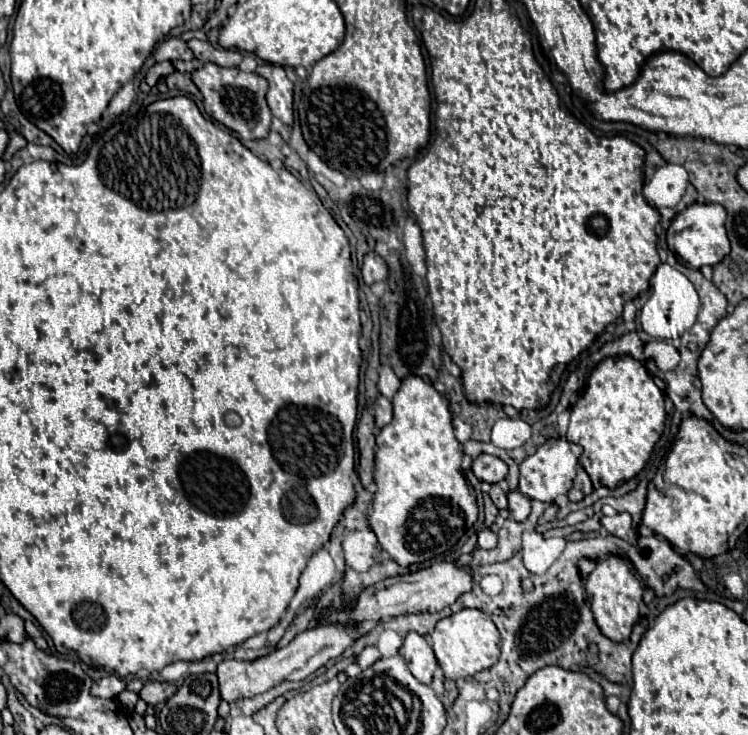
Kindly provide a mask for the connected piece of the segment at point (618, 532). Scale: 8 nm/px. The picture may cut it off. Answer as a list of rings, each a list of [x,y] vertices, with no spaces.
[[[621,512],[621,514],[613,516],[613,518],[603,516],[603,518],[601,518],[601,524],[603,524],[603,528],[605,528],[609,534],[613,534],[613,536],[617,536],[617,538],[621,538],[621,540],[627,540],[627,538],[629,538],[629,532],[631,532],[631,528],[633,528],[631,516],[629,516],[627,512]]]

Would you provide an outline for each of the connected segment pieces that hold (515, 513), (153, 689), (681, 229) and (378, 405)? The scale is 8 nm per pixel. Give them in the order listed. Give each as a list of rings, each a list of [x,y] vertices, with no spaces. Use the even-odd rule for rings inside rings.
[[[509,492],[507,498],[509,498],[511,518],[517,520],[517,522],[523,522],[531,514],[531,502],[529,502],[529,498],[523,496],[521,492]]]
[[[147,682],[143,686],[143,690],[139,692],[139,696],[149,704],[155,706],[159,702],[169,700],[169,696],[173,696],[177,692],[175,684],[167,684],[167,682]]]
[[[691,204],[683,212],[679,212],[669,230],[667,230],[667,244],[669,250],[677,254],[677,258],[689,268],[701,266],[715,266],[729,254],[729,238],[725,230],[725,208],[719,204]]]
[[[379,396],[375,400],[375,426],[383,428],[385,424],[389,424],[393,418],[393,406],[385,396]]]

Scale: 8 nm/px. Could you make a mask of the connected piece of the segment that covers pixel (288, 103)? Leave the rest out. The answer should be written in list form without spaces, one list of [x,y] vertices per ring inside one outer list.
[[[259,64],[255,70],[269,82],[267,102],[283,124],[293,124],[293,82],[287,78],[285,70],[275,64]]]

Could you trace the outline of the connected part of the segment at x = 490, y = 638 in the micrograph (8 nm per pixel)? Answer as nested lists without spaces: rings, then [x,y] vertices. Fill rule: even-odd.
[[[463,608],[461,612],[439,620],[431,638],[433,638],[433,652],[437,656],[437,662],[445,672],[445,678],[449,680],[469,678],[485,668],[491,668],[499,658],[499,642],[501,642],[499,630],[493,624],[493,620],[481,610]]]

